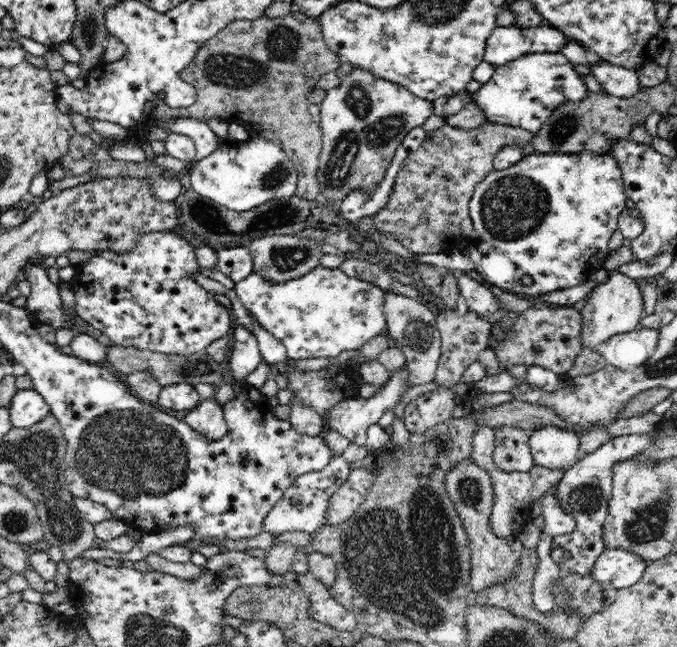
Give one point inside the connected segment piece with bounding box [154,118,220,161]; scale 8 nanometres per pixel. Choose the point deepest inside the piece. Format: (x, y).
(206, 141)

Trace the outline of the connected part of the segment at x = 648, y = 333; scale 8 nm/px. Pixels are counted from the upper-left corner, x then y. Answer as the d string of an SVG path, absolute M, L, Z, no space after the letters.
M638 327L630 332L611 336L606 342L600 343L596 351L606 359L607 364L620 368L624 372L631 371L644 364L648 357L652 356L652 353L656 350L658 335L659 330Z

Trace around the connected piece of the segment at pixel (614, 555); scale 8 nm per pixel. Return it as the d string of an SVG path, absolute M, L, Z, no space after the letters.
M607 549L594 563L592 573L590 574L594 578L594 581L604 586L610 584L610 586L617 590L629 588L637 584L649 566L648 562L644 561L644 559L637 556L634 552L620 549Z

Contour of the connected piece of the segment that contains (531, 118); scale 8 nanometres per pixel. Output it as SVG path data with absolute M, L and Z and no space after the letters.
M535 53L520 56L517 60L495 68L494 75L486 84L482 83L482 88L474 93L473 101L488 117L488 121L501 125L508 125L514 128L522 128L536 133L546 122L550 113L560 104L566 102L580 102L588 98L588 91L580 76L574 70L574 64L565 59L560 53Z

